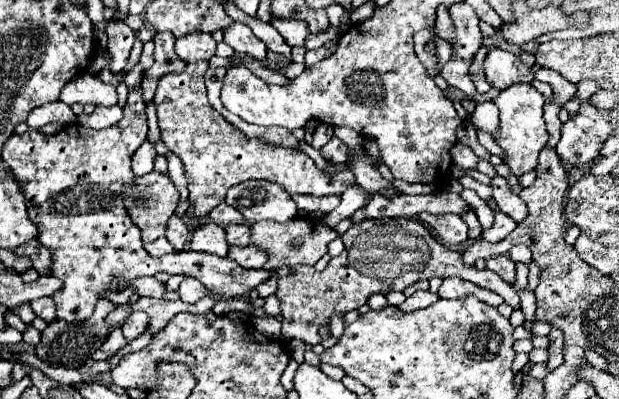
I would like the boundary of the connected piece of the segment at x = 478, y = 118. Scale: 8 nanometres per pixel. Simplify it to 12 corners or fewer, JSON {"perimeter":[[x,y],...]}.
{"perimeter":[[493,101],[477,103],[471,123],[497,137],[499,111]]}

